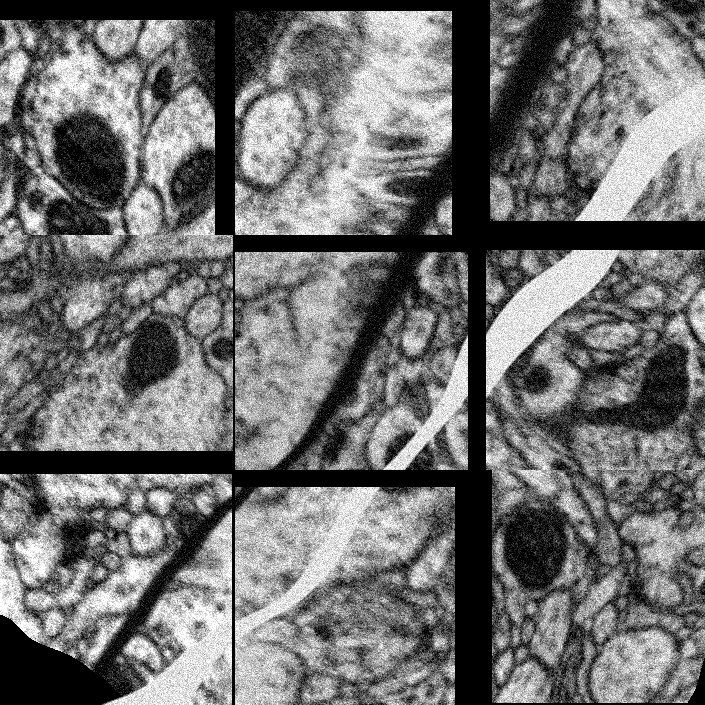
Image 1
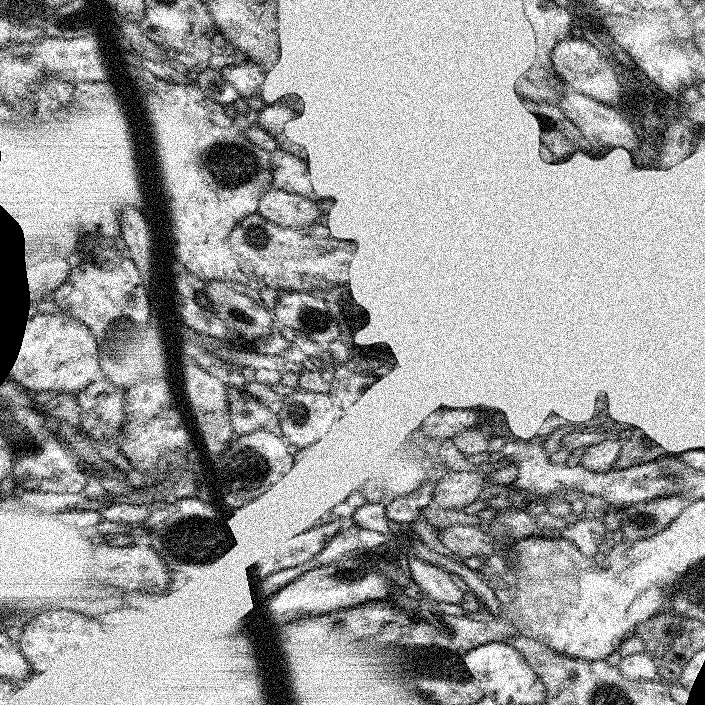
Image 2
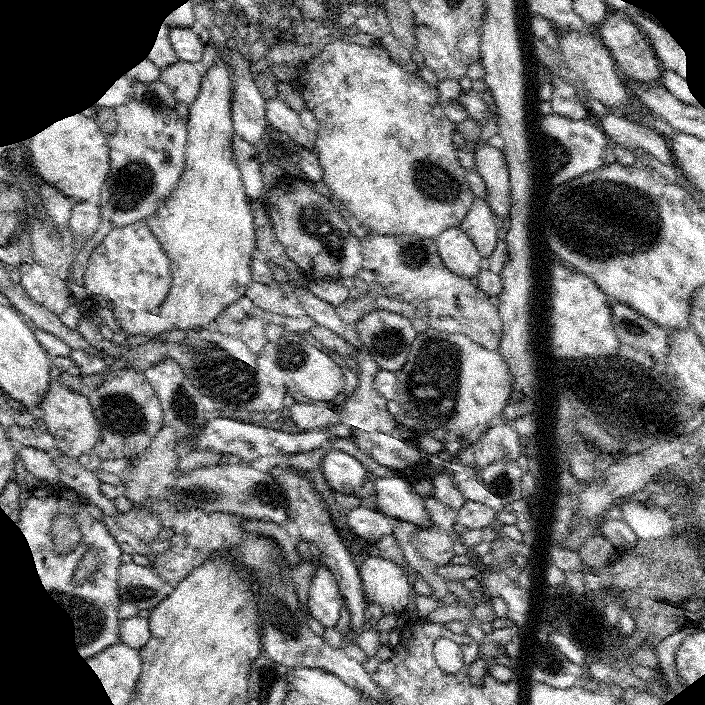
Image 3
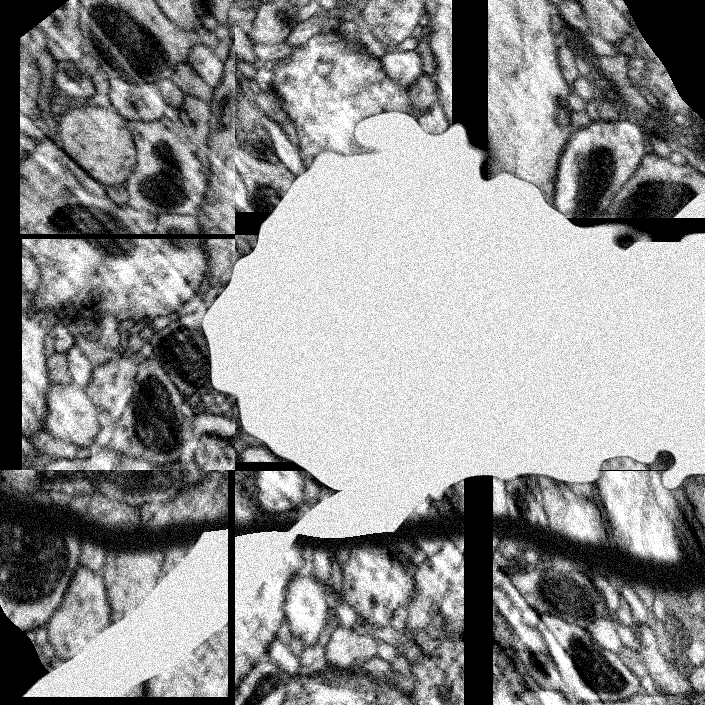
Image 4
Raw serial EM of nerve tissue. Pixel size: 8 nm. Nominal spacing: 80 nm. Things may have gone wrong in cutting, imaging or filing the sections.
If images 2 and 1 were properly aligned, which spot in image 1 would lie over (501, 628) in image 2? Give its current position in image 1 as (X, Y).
(671, 298)

